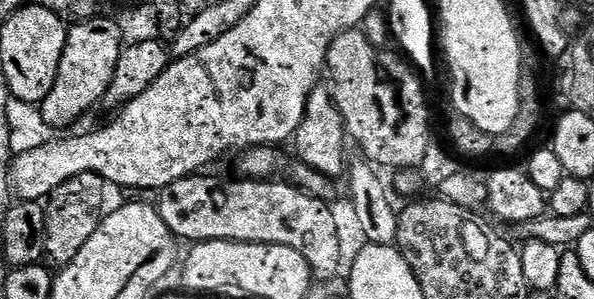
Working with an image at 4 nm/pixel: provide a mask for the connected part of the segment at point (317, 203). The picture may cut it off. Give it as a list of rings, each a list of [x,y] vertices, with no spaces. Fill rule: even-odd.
[[[210,174],[185,176],[168,187],[161,189],[161,196],[156,205],[160,218],[164,218],[164,226],[172,230],[172,234],[182,242],[199,242],[205,240],[232,240],[236,243],[266,243],[276,246],[291,247],[304,256],[313,275],[320,281],[330,280],[338,272],[342,264],[342,240],[338,237],[338,220],[334,217],[331,205],[324,200],[317,200],[294,187],[289,182],[273,180],[221,180]]]

